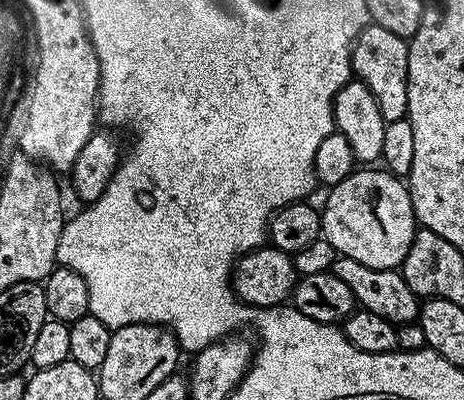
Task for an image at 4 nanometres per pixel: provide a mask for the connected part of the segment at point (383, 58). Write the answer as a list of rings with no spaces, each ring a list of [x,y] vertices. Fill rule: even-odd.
[[[374,22],[368,23],[366,28],[356,38],[351,47],[351,71],[377,98],[379,109],[384,121],[399,121],[407,115],[409,102],[409,70],[408,41],[404,37],[385,30],[385,26]]]

